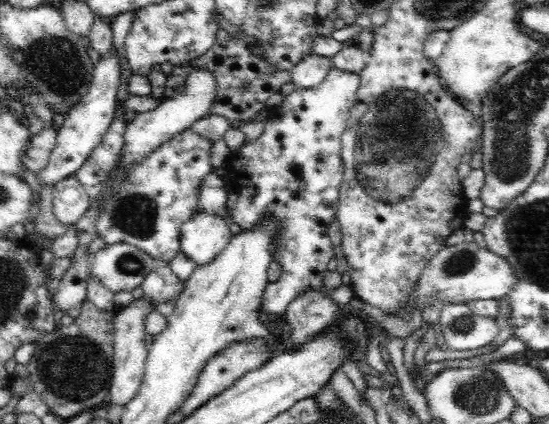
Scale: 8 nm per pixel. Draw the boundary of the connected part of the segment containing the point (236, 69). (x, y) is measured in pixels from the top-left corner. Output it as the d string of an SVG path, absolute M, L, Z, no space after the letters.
M217 29L215 43L205 51L203 56L189 59L187 63L173 65L170 74L166 75L165 87L161 101L169 101L177 95L181 95L186 86L186 79L197 71L203 70L213 74L215 78L215 96L208 116L219 115L229 122L238 121L241 124L249 123L262 110L267 110L266 101L275 94L281 94L281 87L290 83L290 72L275 70L267 62L251 55L247 50L246 39L227 40L229 33L227 29Z

